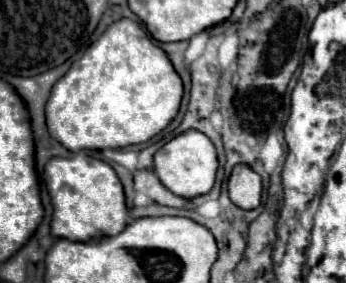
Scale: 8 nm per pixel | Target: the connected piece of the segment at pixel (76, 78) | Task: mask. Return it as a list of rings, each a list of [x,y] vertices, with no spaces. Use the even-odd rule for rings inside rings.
[[[121,18],[113,22],[99,40],[95,40],[81,60],[71,64],[71,70],[53,86],[47,102],[47,128],[49,134],[59,140],[67,150],[103,150],[103,148],[127,148],[143,144],[157,136],[179,112],[183,100],[183,80],[175,72],[169,56],[163,48],[155,46],[147,32],[133,20]]]

